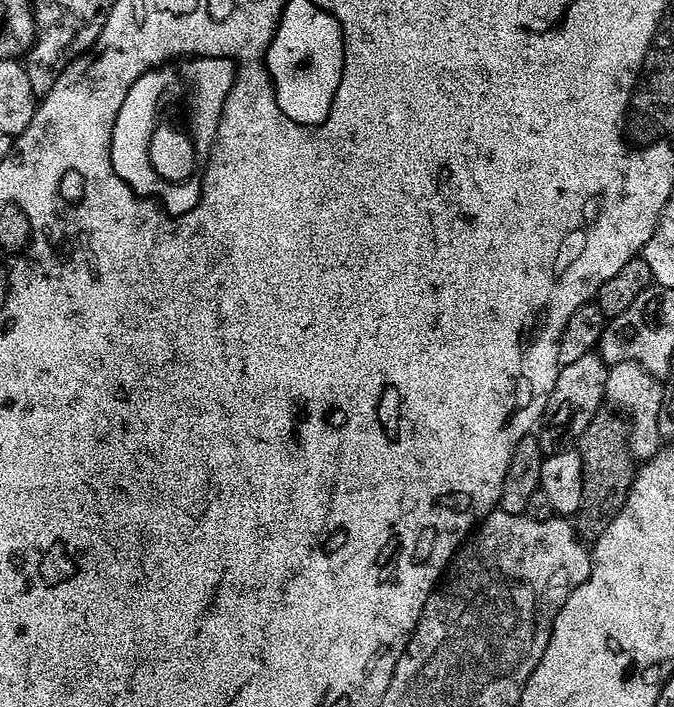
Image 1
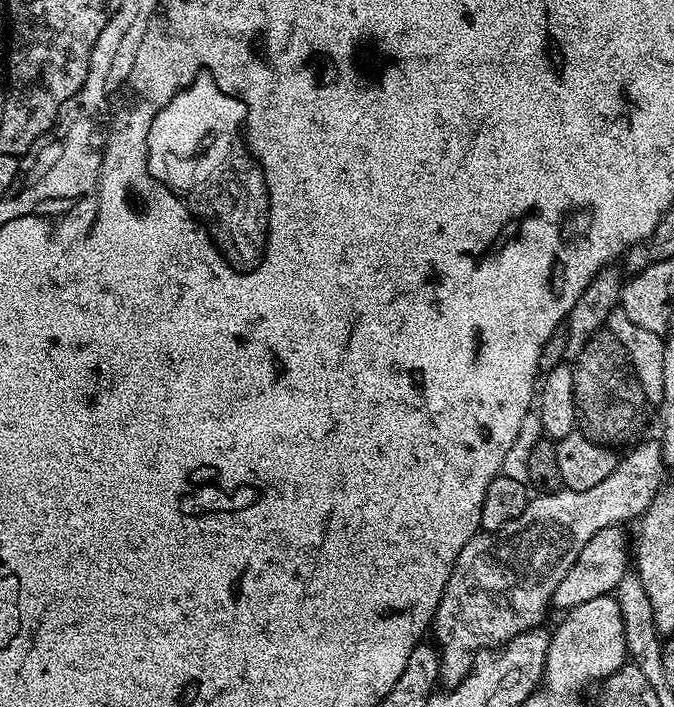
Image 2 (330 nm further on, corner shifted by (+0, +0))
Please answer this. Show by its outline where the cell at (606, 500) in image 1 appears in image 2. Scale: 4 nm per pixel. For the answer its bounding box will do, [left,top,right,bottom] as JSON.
[574,334,646,446]

